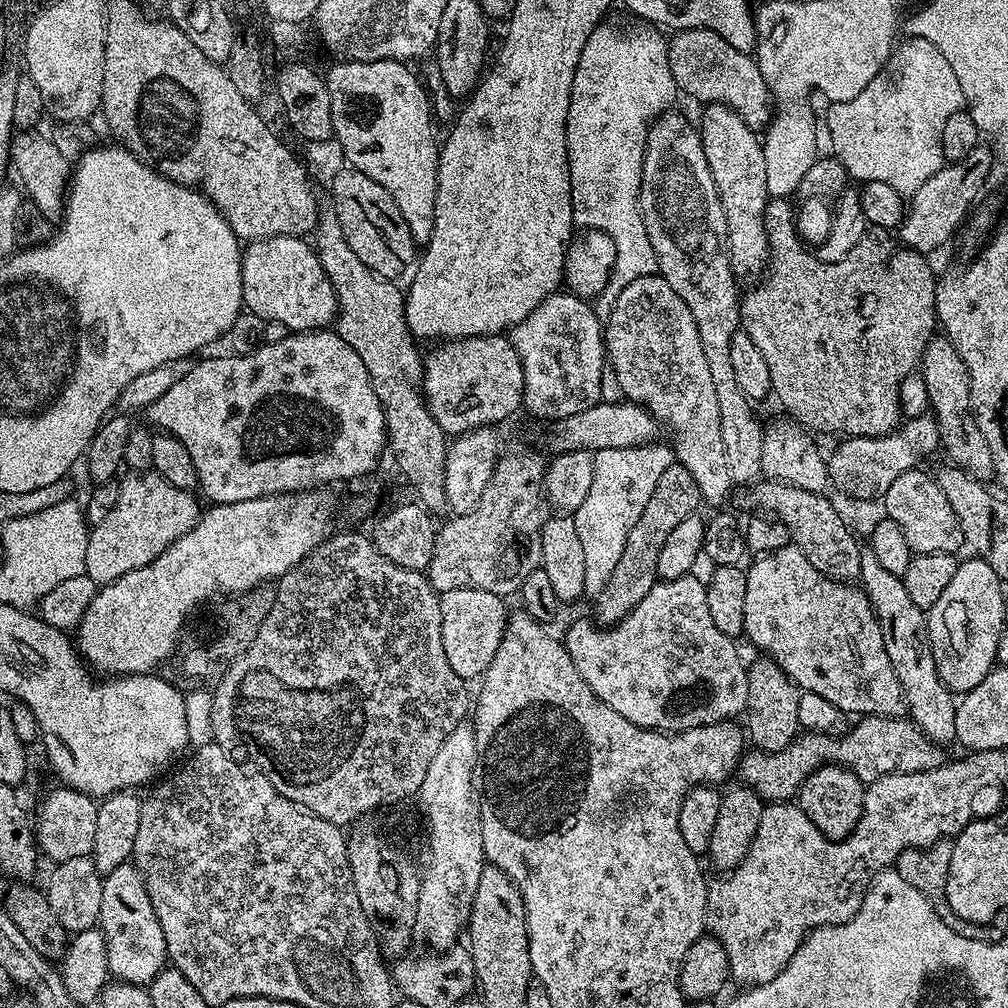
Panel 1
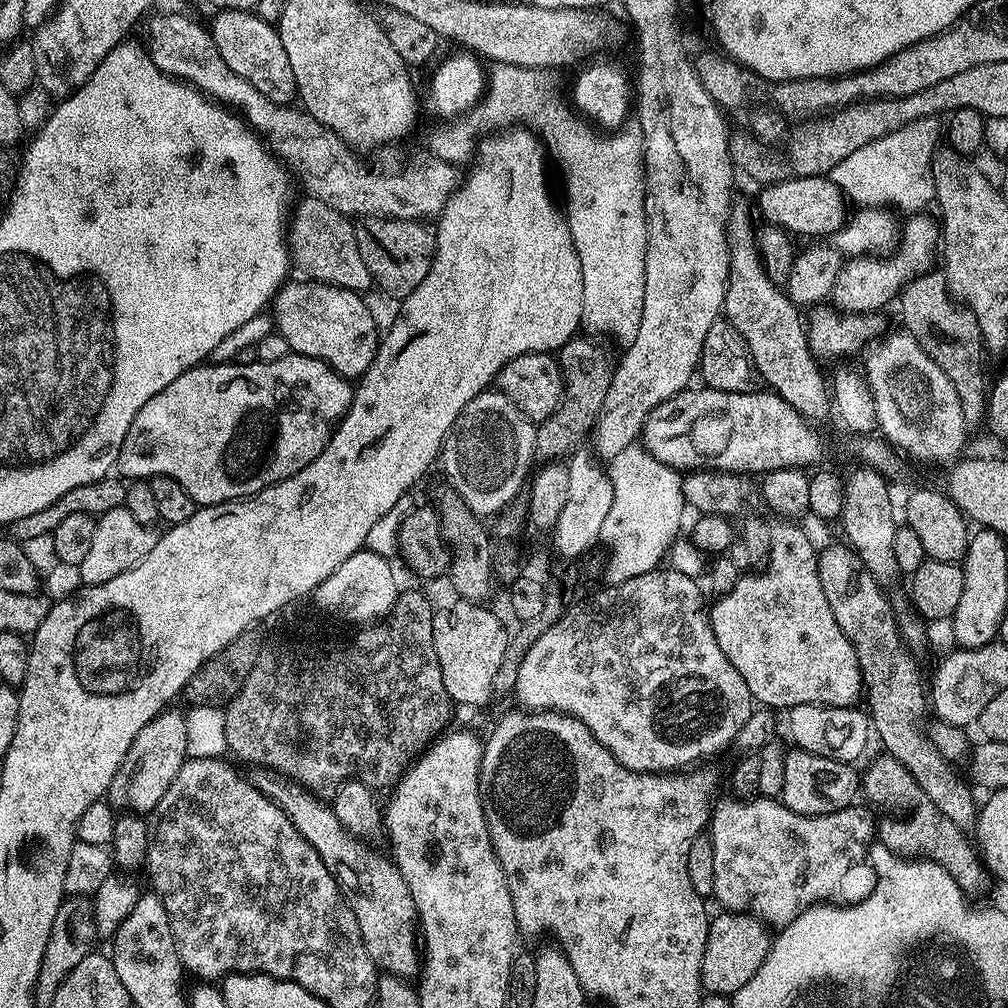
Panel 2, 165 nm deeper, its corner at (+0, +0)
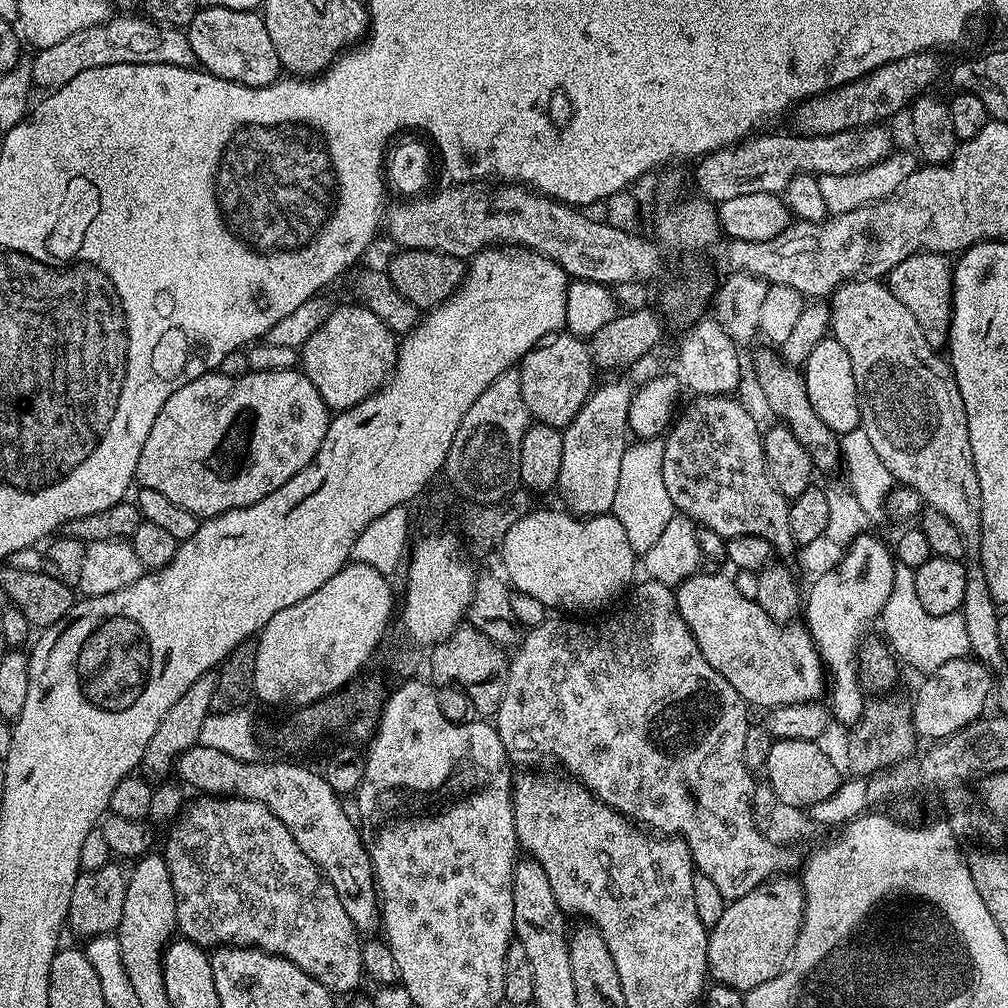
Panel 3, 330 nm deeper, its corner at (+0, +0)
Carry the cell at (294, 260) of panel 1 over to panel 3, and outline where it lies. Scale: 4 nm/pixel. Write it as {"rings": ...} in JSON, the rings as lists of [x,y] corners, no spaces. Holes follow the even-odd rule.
{"rings":[[[359,302],[333,307],[326,322],[304,344],[298,352],[298,364],[304,375],[314,382],[318,394],[322,394],[322,402],[333,413],[344,412],[347,408],[358,406],[367,396],[372,396],[384,387],[396,366],[397,337],[387,328],[369,308]]]}

